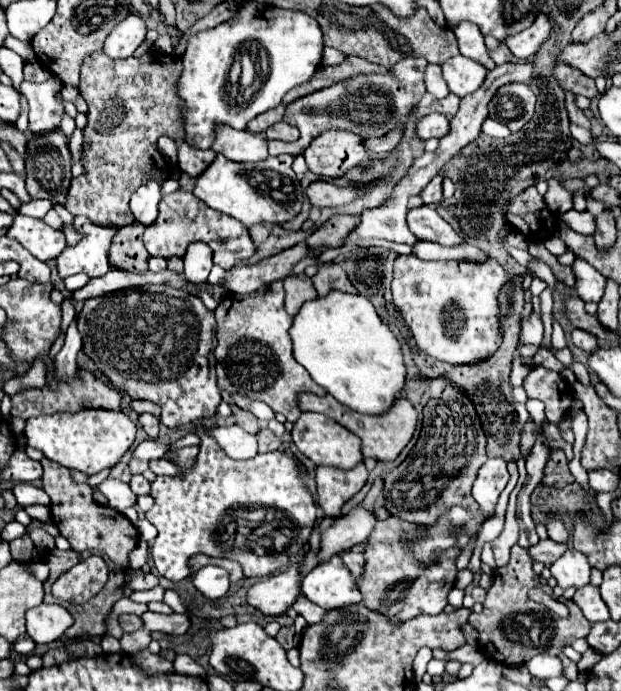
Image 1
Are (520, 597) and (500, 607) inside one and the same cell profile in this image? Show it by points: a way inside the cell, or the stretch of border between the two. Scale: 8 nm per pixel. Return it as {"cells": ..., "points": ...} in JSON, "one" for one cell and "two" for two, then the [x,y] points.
{"cells":"one","points":[[513,607]]}

